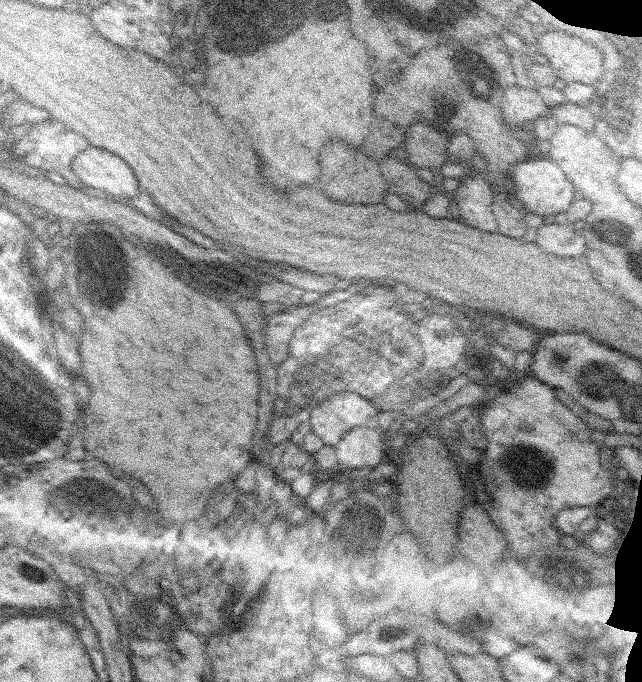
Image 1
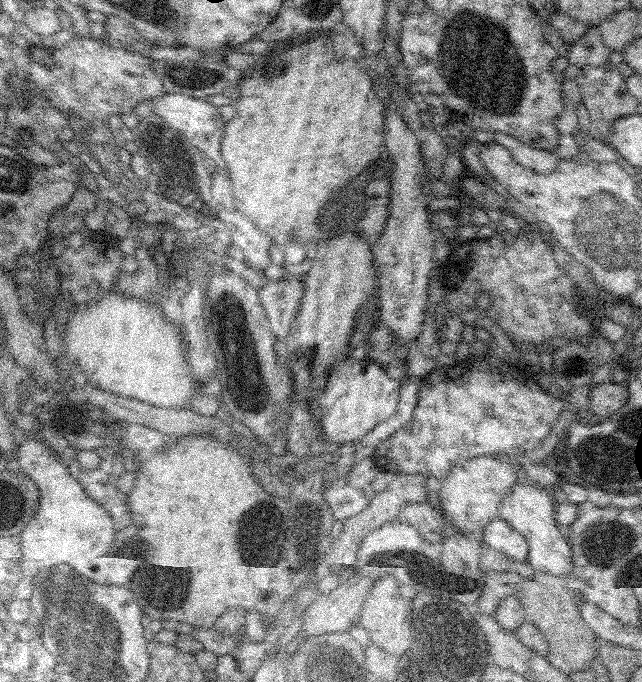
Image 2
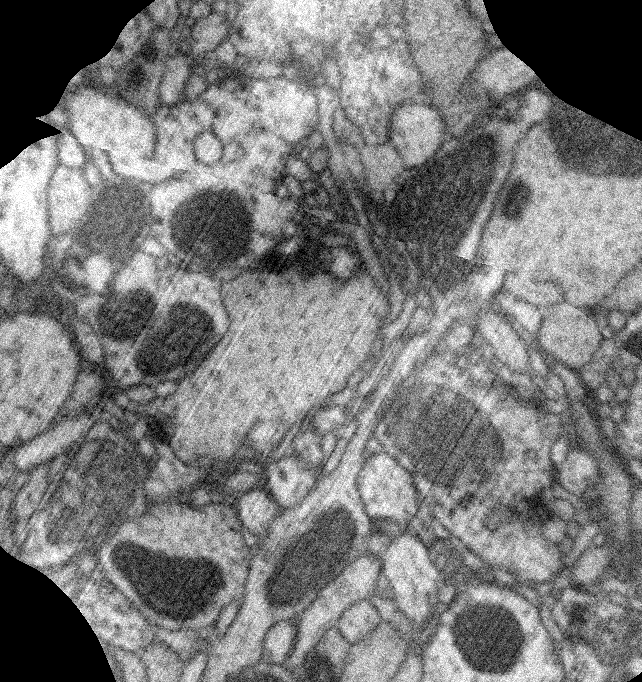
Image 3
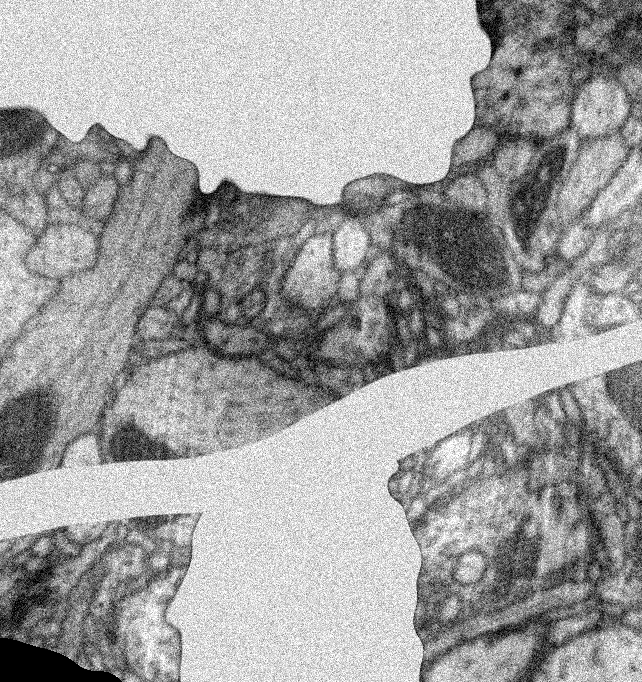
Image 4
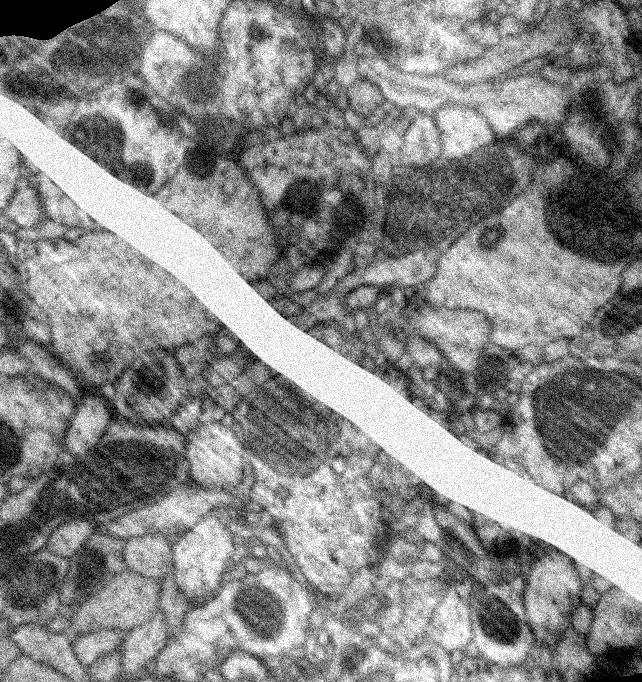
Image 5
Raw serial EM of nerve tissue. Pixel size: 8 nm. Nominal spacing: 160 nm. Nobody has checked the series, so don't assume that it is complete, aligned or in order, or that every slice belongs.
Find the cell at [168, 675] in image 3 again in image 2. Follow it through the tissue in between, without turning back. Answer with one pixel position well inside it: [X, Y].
[385, 614]

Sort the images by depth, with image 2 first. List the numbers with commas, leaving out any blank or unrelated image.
2, 5, 3, 1, 4

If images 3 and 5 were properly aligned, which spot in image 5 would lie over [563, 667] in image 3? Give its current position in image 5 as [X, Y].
[319, 675]

